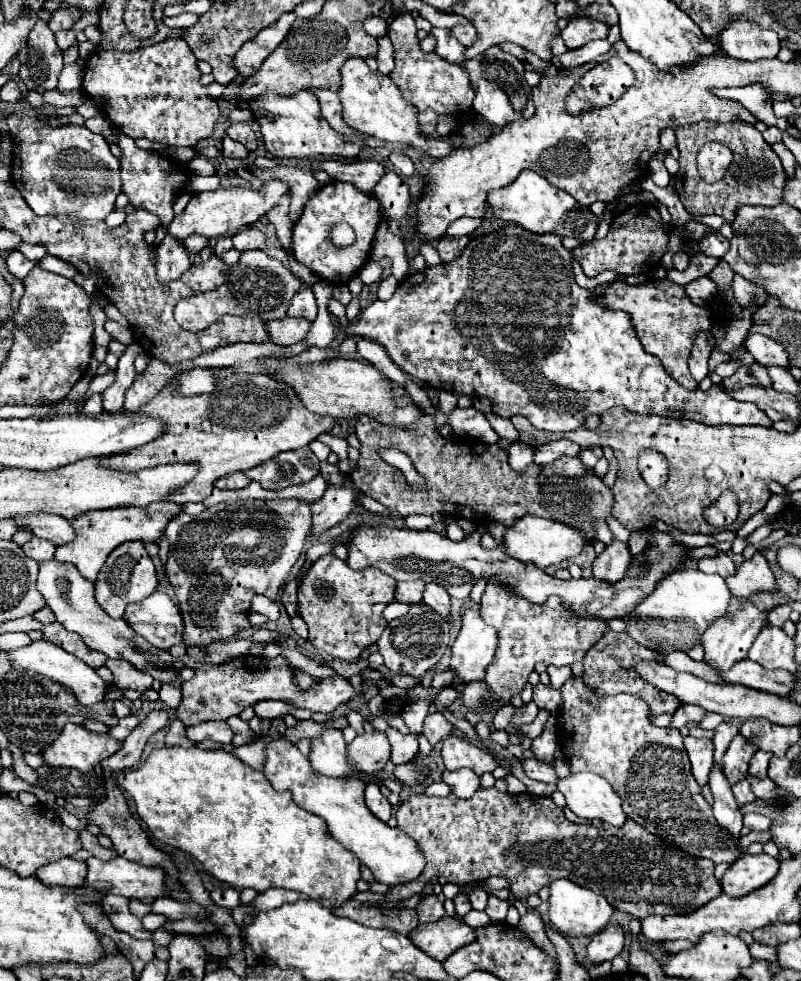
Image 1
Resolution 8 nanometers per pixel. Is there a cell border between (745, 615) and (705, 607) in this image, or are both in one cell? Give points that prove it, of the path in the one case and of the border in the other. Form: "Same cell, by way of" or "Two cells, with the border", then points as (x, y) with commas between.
Two cells, with the border (700, 642), (702, 636), (706, 633), (706, 630), (710, 628), (710, 626), (716, 620), (719, 620), (720, 618), (723, 618), (725, 615), (727, 615)

